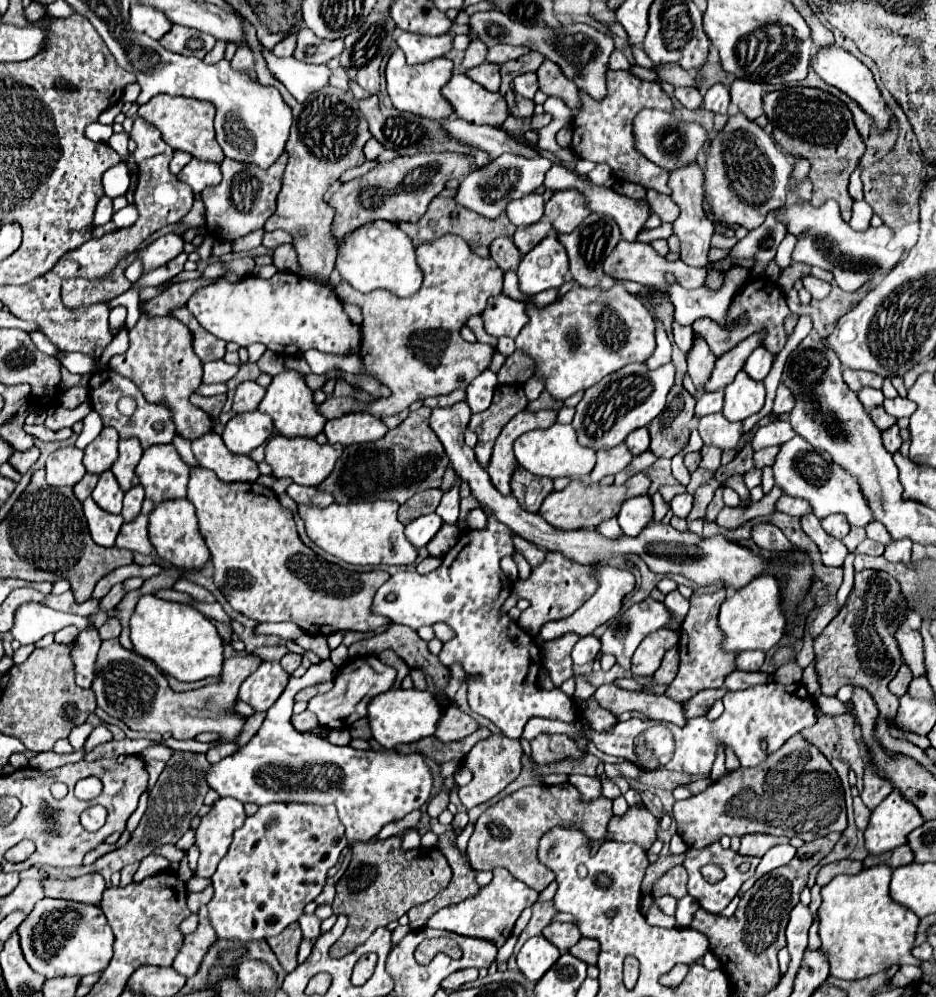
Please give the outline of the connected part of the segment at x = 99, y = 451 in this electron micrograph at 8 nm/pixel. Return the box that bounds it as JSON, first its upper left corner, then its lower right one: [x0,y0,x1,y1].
[83,427,119,475]

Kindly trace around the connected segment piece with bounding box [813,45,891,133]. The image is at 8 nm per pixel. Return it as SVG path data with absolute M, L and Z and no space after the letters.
M835 45L835 47L827 47L827 51L819 51L819 53L817 53L817 59L815 59L813 69L817 71L817 75L819 75L825 83L837 87L837 89L843 91L847 97L851 97L851 99L873 119L873 125L875 125L877 133L885 133L885 131L887 131L887 127L889 127L889 123L891 123L891 113L887 111L887 103L885 103L885 99L881 97L881 91L877 89L871 71L869 71L857 57L853 57L849 51L837 47L837 45Z

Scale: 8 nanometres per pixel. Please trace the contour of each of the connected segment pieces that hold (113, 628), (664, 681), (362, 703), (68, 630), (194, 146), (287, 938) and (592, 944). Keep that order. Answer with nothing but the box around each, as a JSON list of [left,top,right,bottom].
[[99,617,121,639],[653,645,679,685],[309,655,397,729],[55,627,79,645],[139,95,225,163],[265,922,303,971],[571,939,599,965]]

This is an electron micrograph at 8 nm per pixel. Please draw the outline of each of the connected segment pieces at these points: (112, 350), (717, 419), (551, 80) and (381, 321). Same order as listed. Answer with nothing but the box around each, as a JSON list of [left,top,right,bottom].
[[101,329,129,363],[697,413,741,449],[537,59,581,121],[319,235,503,419]]

